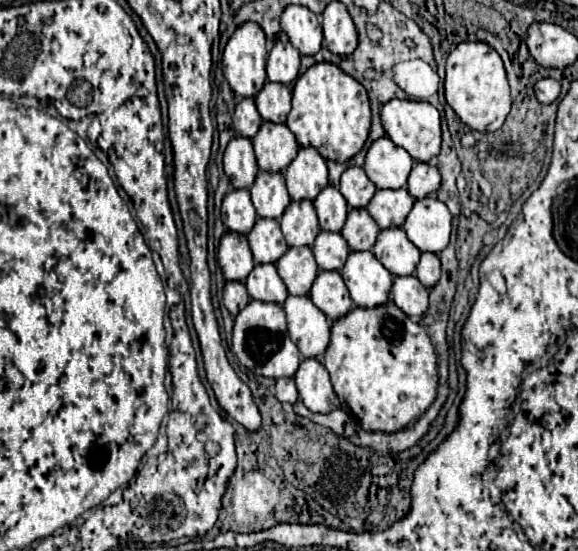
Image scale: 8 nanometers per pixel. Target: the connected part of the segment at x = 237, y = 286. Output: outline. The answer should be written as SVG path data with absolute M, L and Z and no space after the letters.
M226 281L224 285L224 305L230 311L230 315L234 317L236 311L240 311L240 307L246 307L250 301L250 295L246 291L246 285L242 281Z

